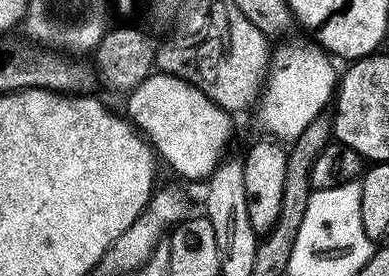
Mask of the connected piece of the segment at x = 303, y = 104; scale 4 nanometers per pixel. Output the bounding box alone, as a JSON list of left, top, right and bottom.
[258,45,337,143]

